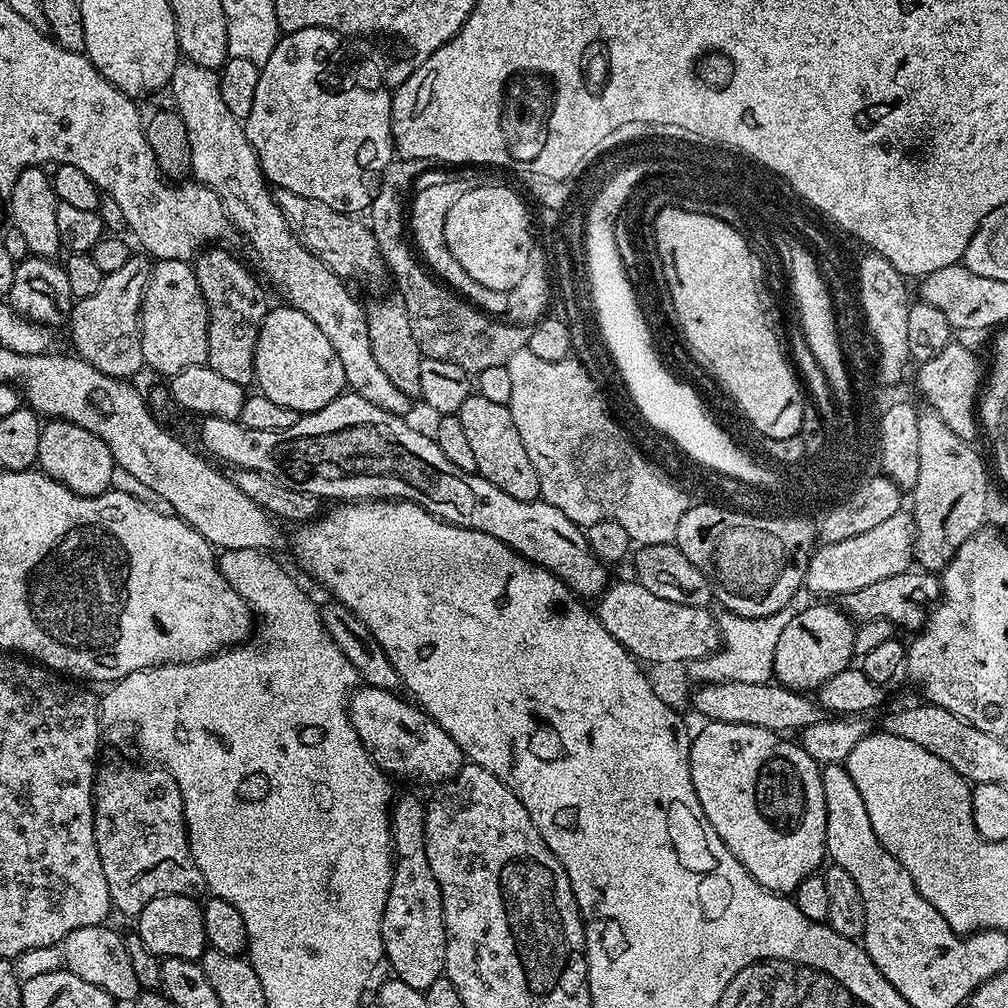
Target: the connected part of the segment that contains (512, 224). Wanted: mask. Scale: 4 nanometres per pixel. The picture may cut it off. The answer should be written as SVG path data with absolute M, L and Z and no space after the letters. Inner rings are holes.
M477 183L475 186L473 186L469 190L469 192L467 192L466 194L462 194L462 198L458 198L458 202L454 202L454 204L450 206L450 214L446 214L446 246L450 246L450 254L454 254L454 258L458 258L458 263L461 264L462 270L466 270L466 274L470 274L470 278L474 278L474 282L482 282L482 286L487 286L487 288L490 290L498 290L499 292L508 293L510 289L512 289L514 286L518 286L518 282L526 274L526 266L530 266L530 254L532 253L532 250L534 247L534 241L532 241L532 222L534 226L533 217L532 217L532 220L530 217L528 217L528 208L526 205L524 205L523 198L520 197L519 194L516 193L514 189L507 188L507 186L504 184L479 184Z

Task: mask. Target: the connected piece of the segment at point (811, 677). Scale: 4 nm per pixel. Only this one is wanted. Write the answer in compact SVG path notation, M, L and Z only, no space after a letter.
M828 602L801 607L782 631L774 649L773 673L785 688L819 690L834 674L846 670L854 660L856 628L847 612L831 608Z

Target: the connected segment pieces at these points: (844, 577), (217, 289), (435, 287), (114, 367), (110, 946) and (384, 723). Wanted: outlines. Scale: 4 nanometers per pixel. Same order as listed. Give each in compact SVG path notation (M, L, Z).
M901 510L886 518L886 522L874 526L874 530L866 530L866 534L854 534L854 538L846 538L846 542L837 544L821 543L808 560L804 588L817 592L820 595L817 597L820 598L843 598L854 590L860 590L862 586L870 586L870 582L894 578L894 574L902 574L913 567L915 538L913 517L907 511Z
M224 246L205 247L194 260L198 286L202 290L202 298L206 302L206 310L208 311L207 365L218 370L218 374L222 374L222 378L227 378L229 382L238 382L248 386L256 378L254 374L254 350L262 322L270 311L270 303L268 304L268 296L264 293L265 285L258 278L256 281L251 270L234 253L227 252L226 249L220 247Z
M394 158L384 167L384 171L379 173L380 189L375 189L372 206L367 209L366 216L370 221L374 238L378 242L378 250L381 258L384 259L384 267L390 276L392 272L392 280L396 283L395 291L404 299L406 314L410 314L410 330L414 330L414 338L418 338L421 356L430 360L454 362L454 366L460 366L469 374L479 374L489 369L490 366L507 365L514 353L528 347L529 329L522 324L513 324L489 316L487 312L480 311L476 305L468 303L463 296L453 292L451 288L437 280L418 259L406 235L406 209L414 195L414 185L417 183L415 180L427 168L430 168L429 161L422 158Z
M129 255L128 261L119 270L104 273L102 286L98 286L98 291L90 294L90 298L76 300L66 321L66 328L72 331L75 355L107 376L132 378L139 368L145 367L140 337L140 307L152 264L147 255L139 255Z
M104 924L82 926L74 930L62 942L62 964L67 971L78 974L82 982L90 982L90 986L98 986L98 990L106 990L117 1002L131 1002L140 995L142 989L138 978L134 978L134 970L130 967L130 954L125 937L119 936L114 929Z
M360 686L349 695L348 717L376 767L389 777L425 780L439 786L449 780L466 763L464 751L411 699L387 688Z

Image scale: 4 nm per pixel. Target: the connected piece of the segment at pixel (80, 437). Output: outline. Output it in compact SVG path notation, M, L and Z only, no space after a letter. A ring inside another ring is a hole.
M59 418L49 419L41 427L36 464L39 471L79 496L97 496L109 491L112 488L111 478L118 471L110 446L106 446L98 434L90 434L90 430Z

